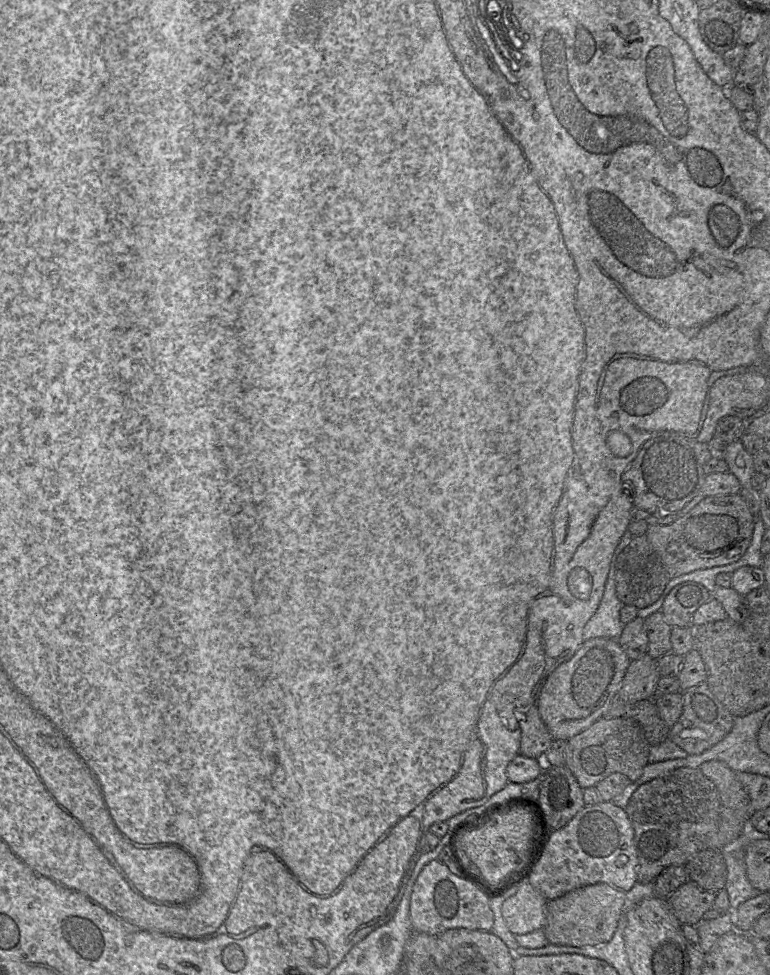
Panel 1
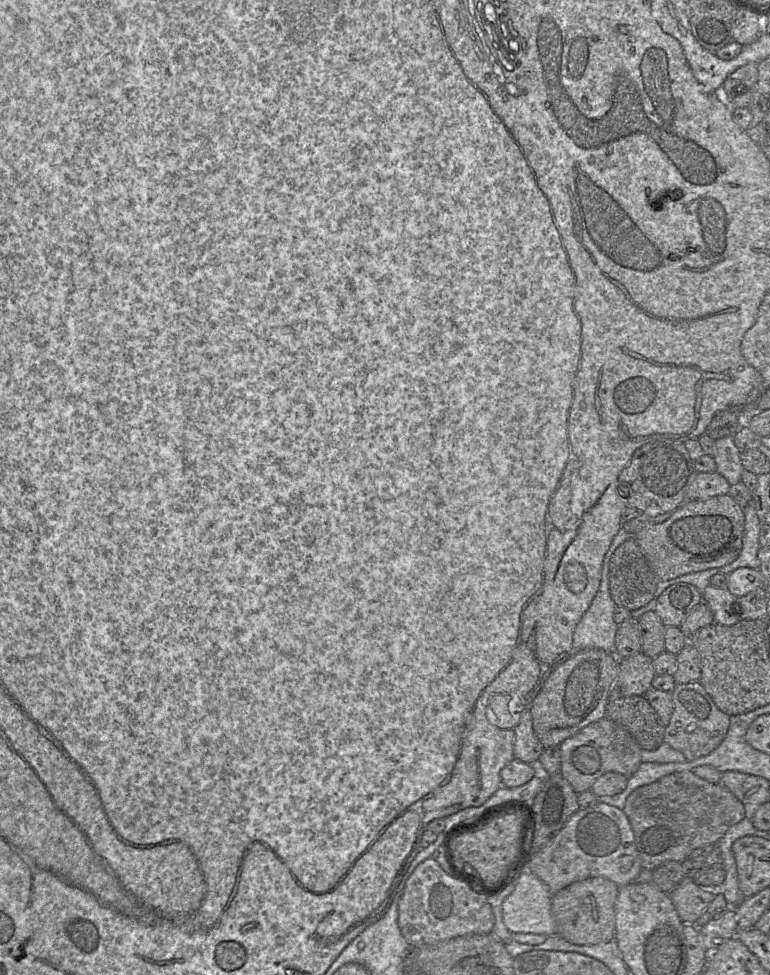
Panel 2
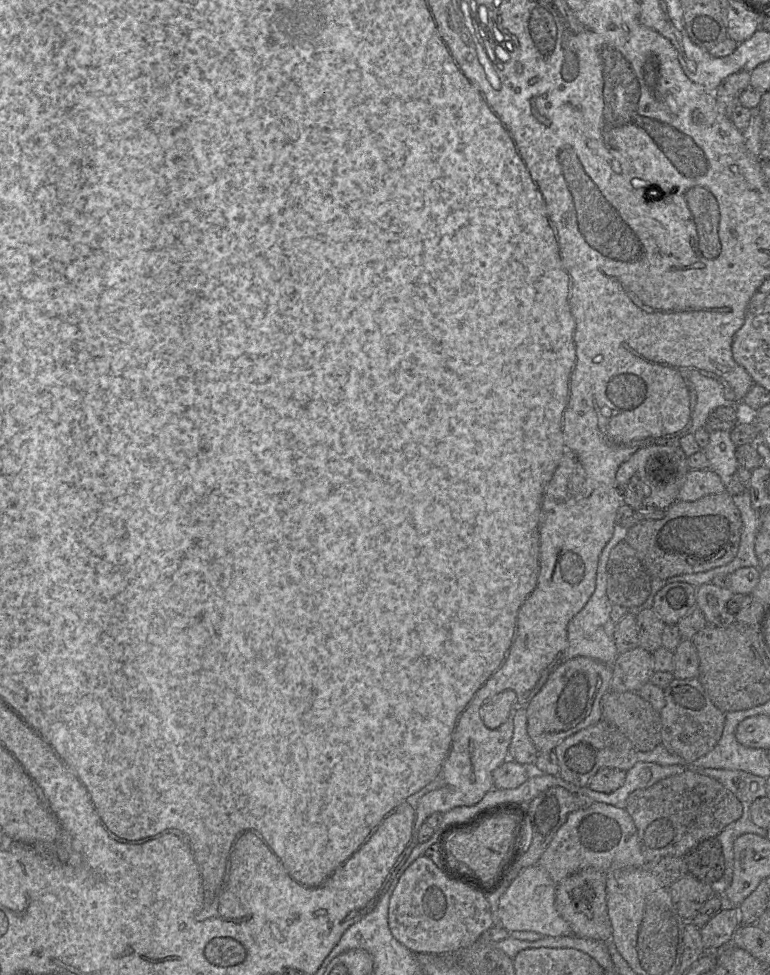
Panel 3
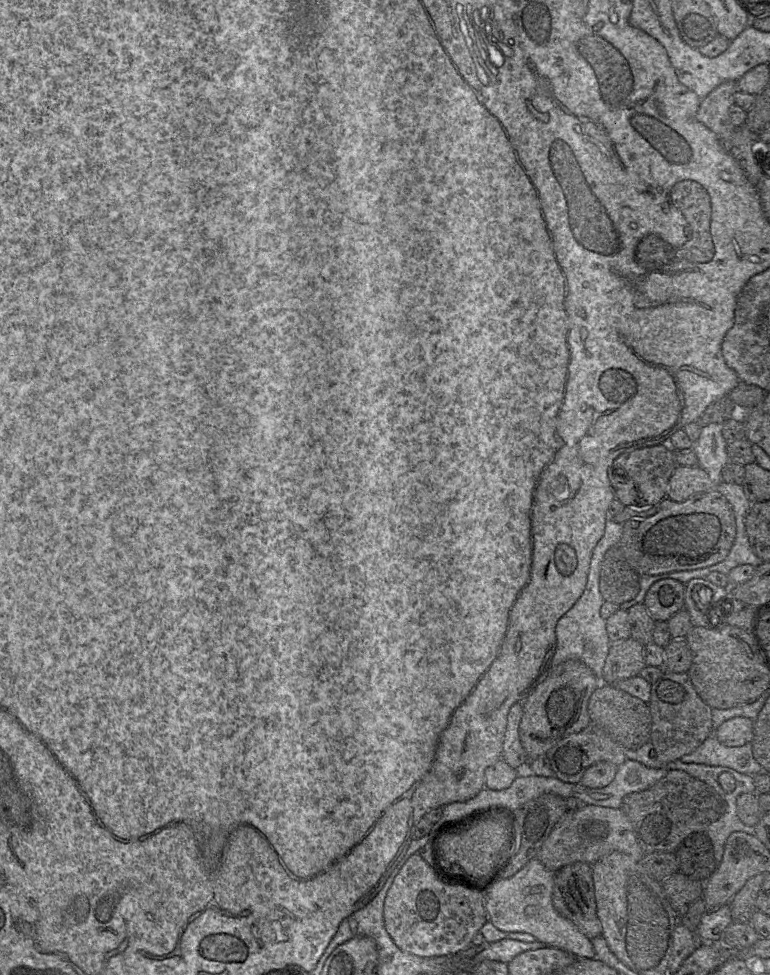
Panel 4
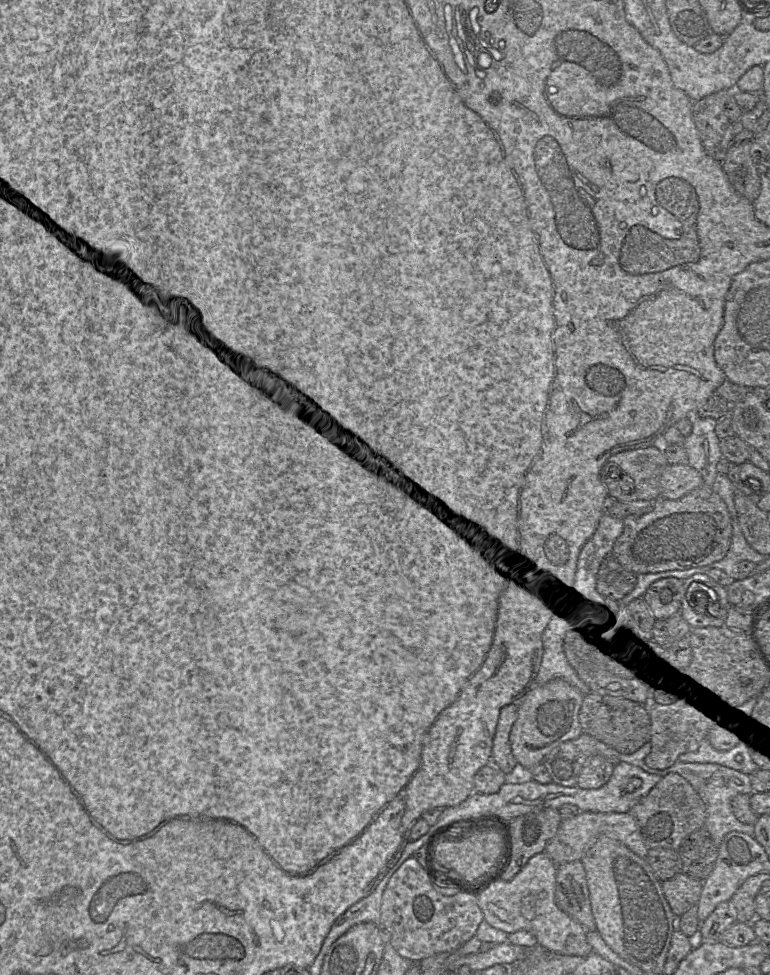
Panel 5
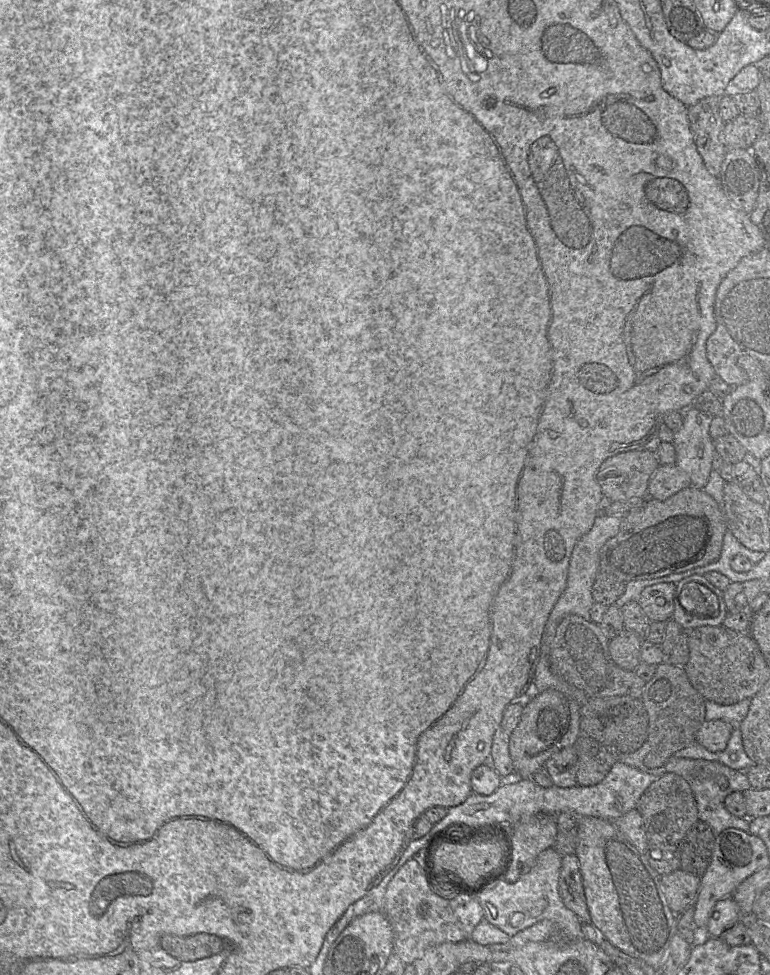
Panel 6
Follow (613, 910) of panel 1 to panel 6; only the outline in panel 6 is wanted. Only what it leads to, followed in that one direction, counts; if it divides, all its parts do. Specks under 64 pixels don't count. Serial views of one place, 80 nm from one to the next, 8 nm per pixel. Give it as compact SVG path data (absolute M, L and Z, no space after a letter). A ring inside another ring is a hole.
M575 854L562 856L559 894L564 905L573 911L581 923L592 923L584 893L579 861Z

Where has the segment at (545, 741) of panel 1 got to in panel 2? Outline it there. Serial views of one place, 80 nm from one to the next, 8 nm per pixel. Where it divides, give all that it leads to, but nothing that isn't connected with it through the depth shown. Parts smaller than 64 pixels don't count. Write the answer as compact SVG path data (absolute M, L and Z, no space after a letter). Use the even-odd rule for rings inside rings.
M530 709L521 711L514 732L514 759L527 764L536 764L545 748L534 733Z

